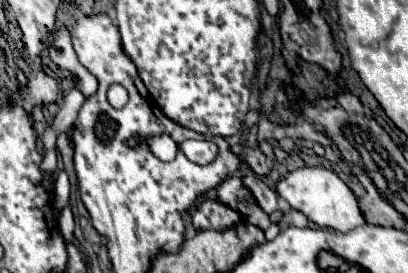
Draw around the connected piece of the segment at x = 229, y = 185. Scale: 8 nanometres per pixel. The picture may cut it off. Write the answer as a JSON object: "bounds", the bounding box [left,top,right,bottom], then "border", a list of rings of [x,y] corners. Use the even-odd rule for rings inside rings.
{"bounds":[217,175,271,231],"border":[[[233,175],[233,177],[225,179],[225,181],[219,185],[219,189],[217,189],[217,199],[219,199],[219,203],[225,203],[227,207],[239,211],[249,223],[253,223],[255,227],[261,227],[263,231],[271,225],[269,215],[263,213],[263,211],[259,209],[259,205],[255,205],[253,195],[243,187],[239,175]]]}

